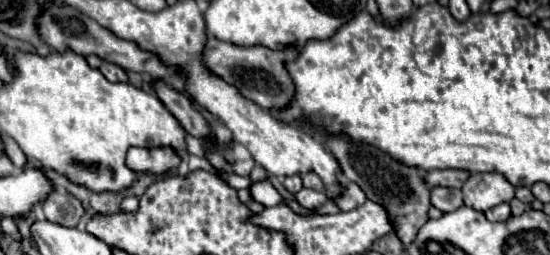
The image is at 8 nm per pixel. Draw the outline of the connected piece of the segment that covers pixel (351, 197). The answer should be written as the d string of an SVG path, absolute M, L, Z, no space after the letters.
M344 182L346 190L342 194L340 200L336 200L336 204L340 206L340 210L354 210L358 206L362 206L362 202L366 202L366 194L362 192L362 188L356 182Z

